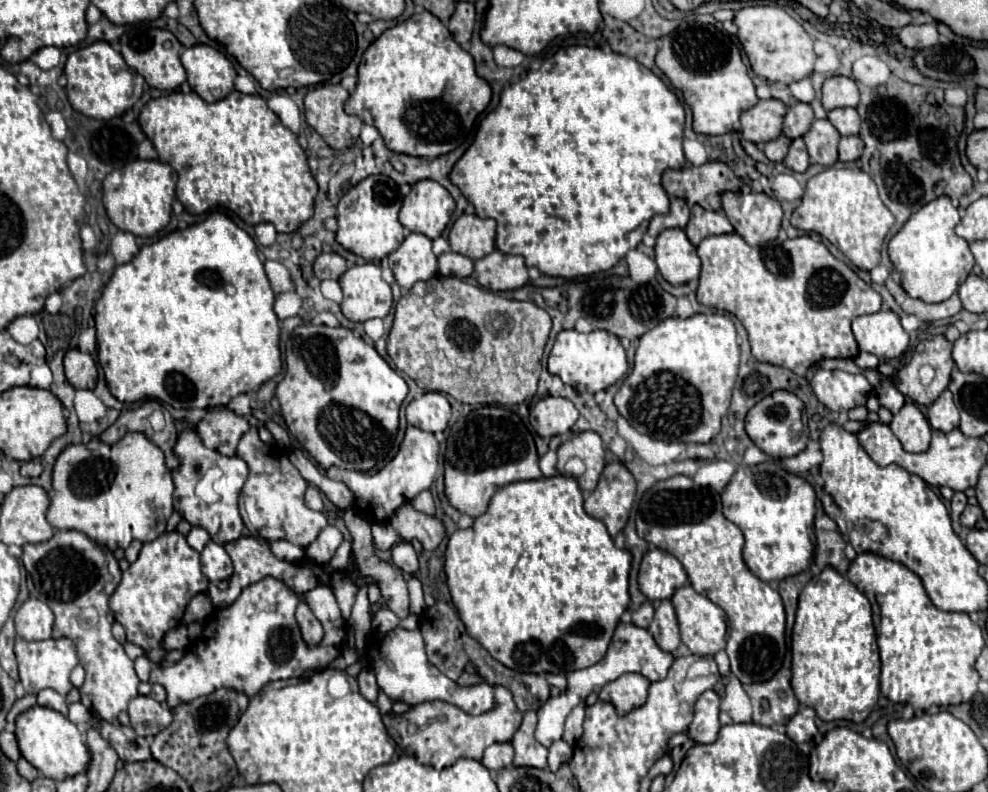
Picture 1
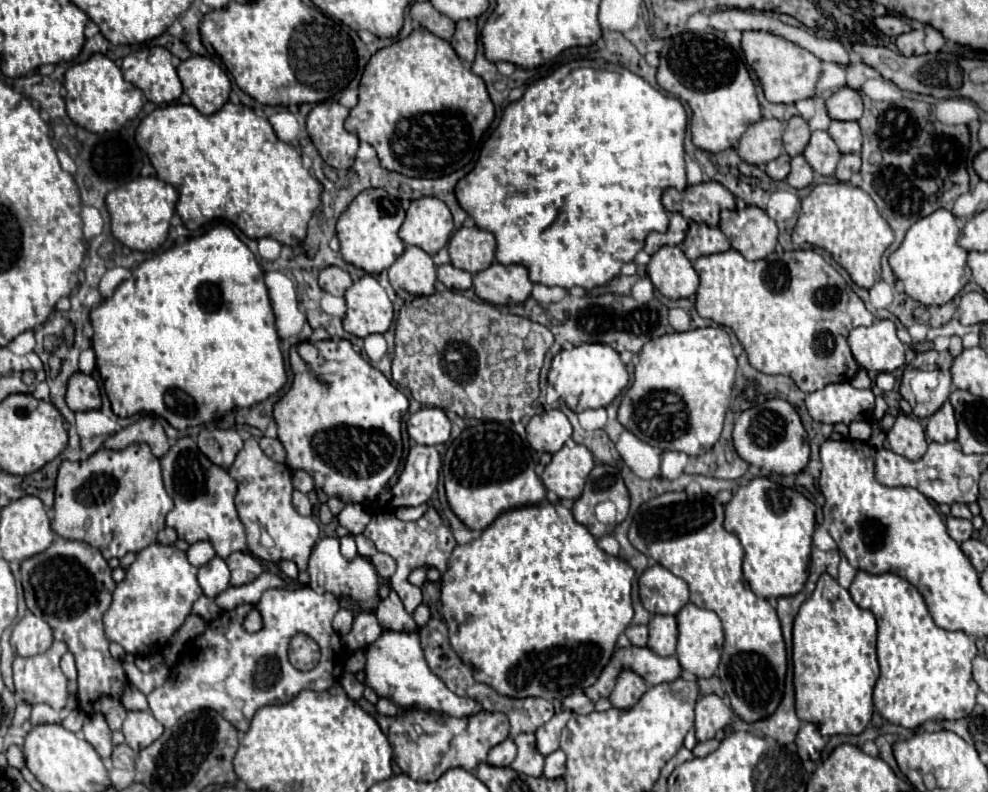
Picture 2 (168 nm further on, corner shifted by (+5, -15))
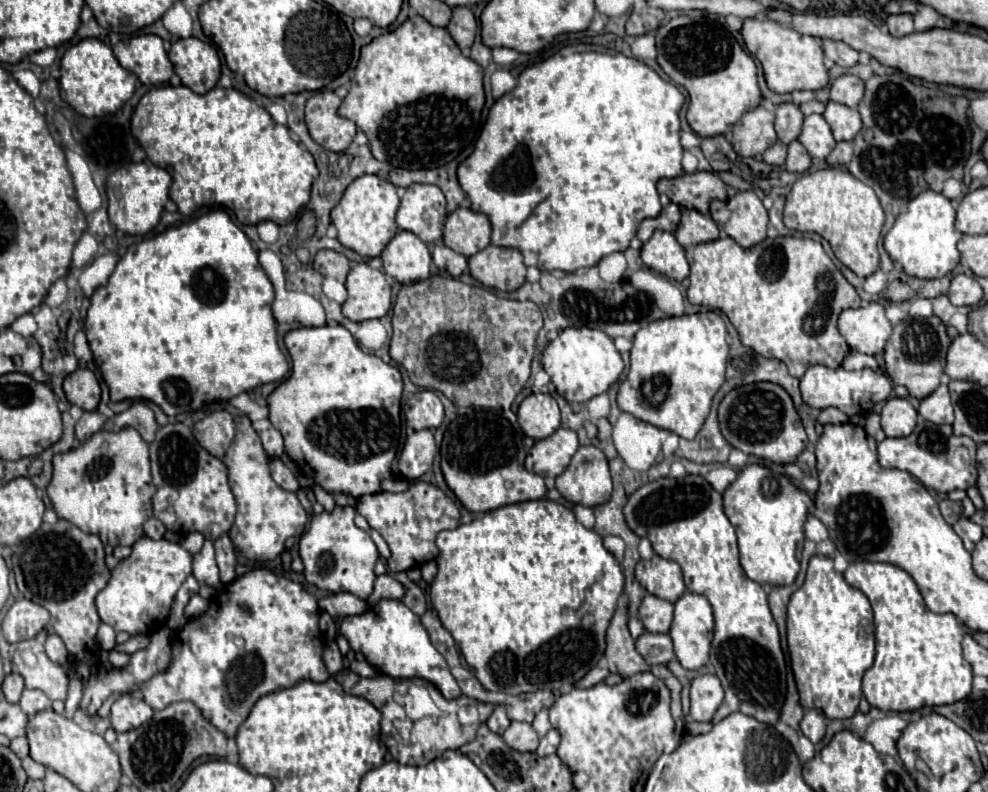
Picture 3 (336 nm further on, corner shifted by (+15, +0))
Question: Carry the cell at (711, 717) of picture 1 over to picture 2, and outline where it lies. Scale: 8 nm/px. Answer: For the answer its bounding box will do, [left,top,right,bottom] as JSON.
[696,695,730,741]

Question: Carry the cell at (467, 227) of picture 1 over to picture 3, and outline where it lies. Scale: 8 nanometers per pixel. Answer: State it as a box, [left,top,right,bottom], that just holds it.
[444,208,490,258]

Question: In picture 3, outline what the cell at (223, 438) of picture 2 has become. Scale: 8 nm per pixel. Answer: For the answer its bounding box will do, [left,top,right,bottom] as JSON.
[194,410,236,458]

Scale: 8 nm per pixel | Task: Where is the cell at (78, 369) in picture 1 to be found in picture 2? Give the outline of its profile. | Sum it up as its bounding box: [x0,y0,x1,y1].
[66,373,102,411]

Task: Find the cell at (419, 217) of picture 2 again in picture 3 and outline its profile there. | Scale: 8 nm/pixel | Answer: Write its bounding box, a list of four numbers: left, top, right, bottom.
[396,184,446,244]

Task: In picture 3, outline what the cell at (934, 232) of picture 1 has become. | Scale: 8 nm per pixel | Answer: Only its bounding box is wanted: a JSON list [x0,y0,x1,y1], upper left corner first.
[884,190,962,278]

